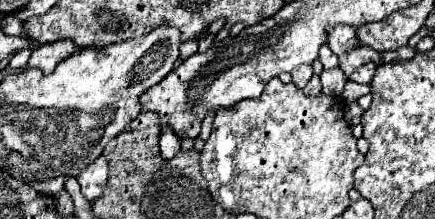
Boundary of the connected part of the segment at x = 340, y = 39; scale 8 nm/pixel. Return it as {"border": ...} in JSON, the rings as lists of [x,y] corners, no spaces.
{"border":[[[335,26],[327,28],[327,46],[333,50],[333,54],[341,56],[357,48],[357,34],[355,28],[347,26]]]}

